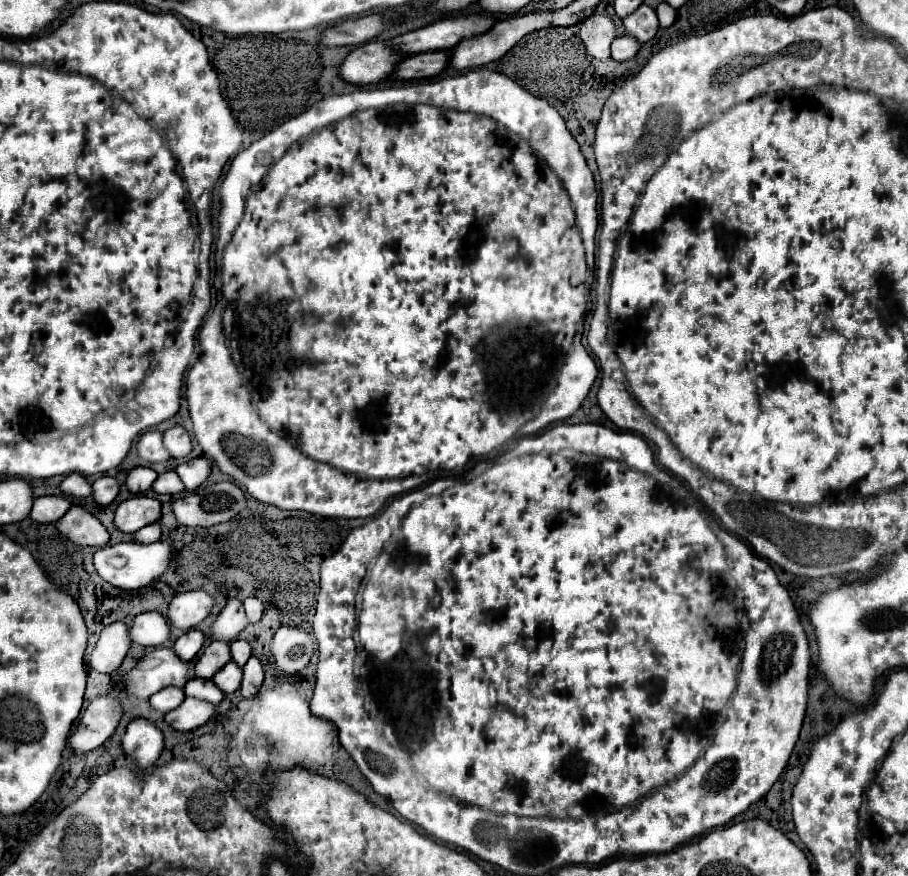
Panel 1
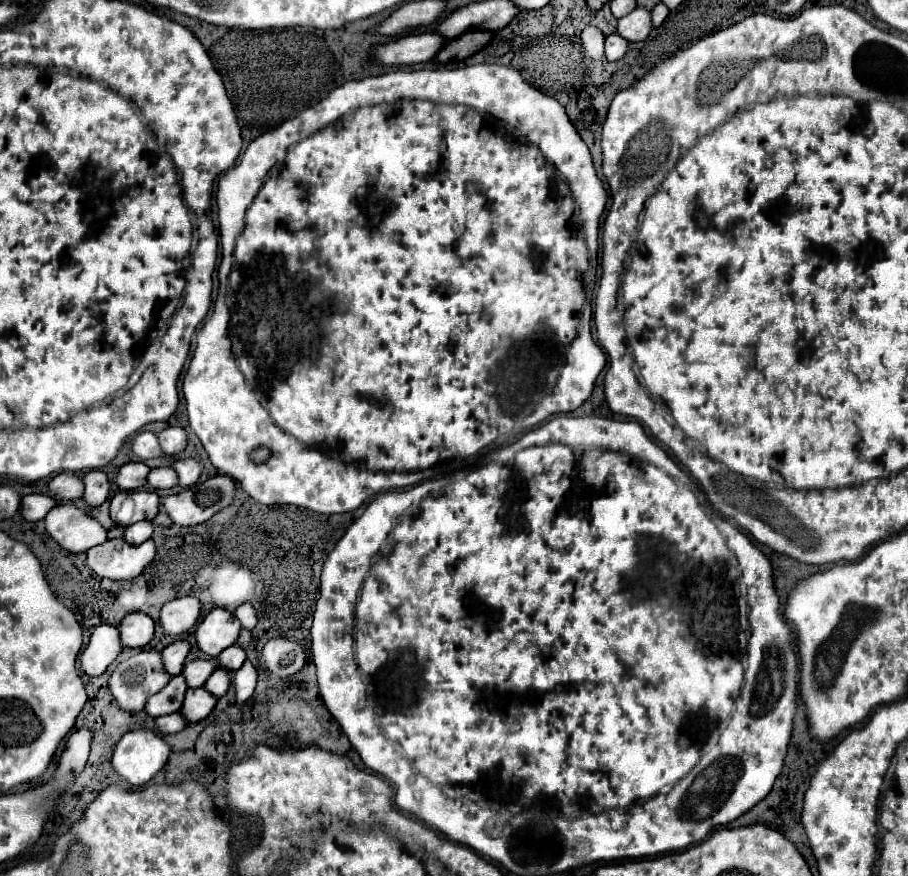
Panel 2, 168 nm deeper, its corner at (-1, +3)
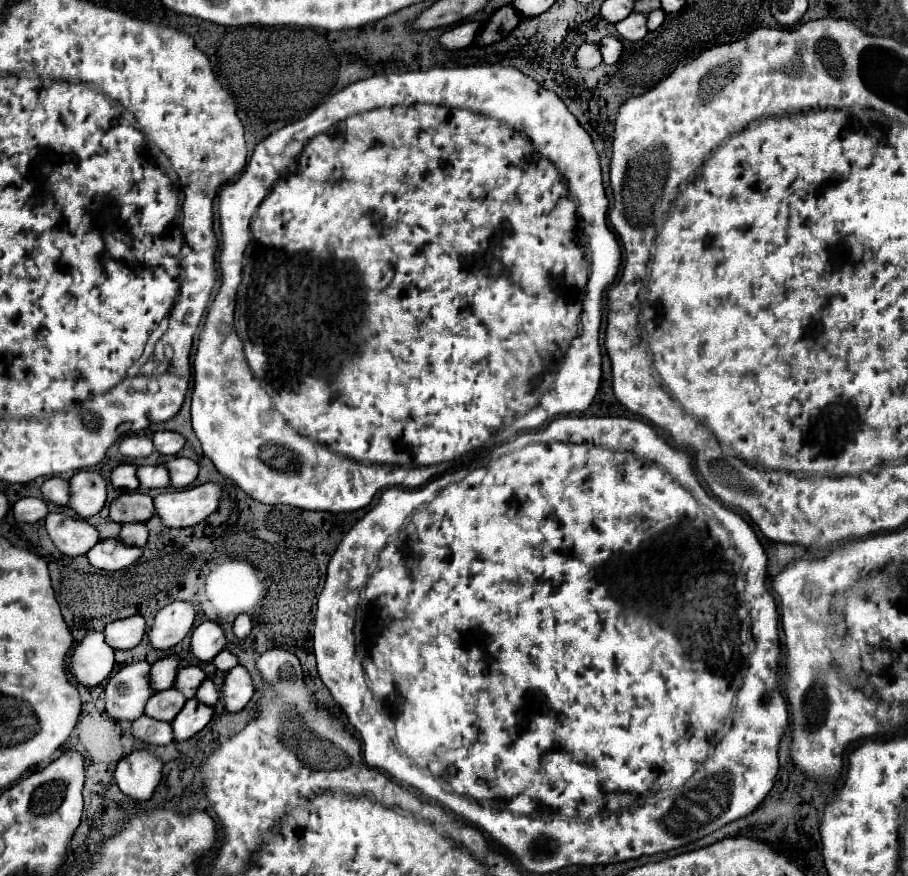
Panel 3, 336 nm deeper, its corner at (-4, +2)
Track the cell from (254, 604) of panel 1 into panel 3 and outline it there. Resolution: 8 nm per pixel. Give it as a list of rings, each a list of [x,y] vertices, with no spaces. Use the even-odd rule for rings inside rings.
[[[240,614],[240,616],[236,618],[232,630],[234,630],[234,634],[236,634],[238,638],[246,638],[246,636],[250,634],[250,630],[252,630],[252,620],[250,620],[250,616]]]

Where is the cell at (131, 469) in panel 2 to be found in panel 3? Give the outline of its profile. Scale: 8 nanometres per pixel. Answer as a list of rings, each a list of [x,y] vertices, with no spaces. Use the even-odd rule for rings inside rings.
[[[120,464],[118,468],[114,468],[110,480],[112,480],[112,486],[126,492],[126,490],[138,490],[140,482],[138,482],[138,476],[136,476],[136,470],[138,466],[134,464]]]

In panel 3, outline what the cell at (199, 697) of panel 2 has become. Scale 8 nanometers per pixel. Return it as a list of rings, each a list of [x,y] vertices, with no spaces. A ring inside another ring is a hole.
[[[196,698],[186,700],[184,708],[178,712],[178,716],[172,722],[174,728],[174,740],[182,742],[192,738],[196,732],[200,732],[210,720],[212,720],[214,708],[206,706],[206,704],[198,704]]]

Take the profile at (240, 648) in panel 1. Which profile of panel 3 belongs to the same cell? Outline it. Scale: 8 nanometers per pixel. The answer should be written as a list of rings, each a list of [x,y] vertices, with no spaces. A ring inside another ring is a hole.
[[[222,650],[212,662],[214,662],[214,666],[216,666],[218,670],[222,670],[222,672],[228,672],[230,668],[238,666],[238,658],[236,658],[232,652],[228,652],[228,650]]]

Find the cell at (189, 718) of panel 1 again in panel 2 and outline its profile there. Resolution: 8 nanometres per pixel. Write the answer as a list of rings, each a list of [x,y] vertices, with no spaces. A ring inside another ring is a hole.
[[[171,713],[171,715],[163,715],[163,717],[157,717],[155,719],[155,729],[161,733],[161,735],[171,735],[171,733],[179,733],[187,727],[185,719],[181,713]]]

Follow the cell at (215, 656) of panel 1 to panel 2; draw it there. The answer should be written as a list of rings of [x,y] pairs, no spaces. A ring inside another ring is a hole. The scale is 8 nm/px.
[[[197,659],[191,661],[183,667],[183,677],[187,681],[187,687],[203,687],[203,683],[207,681],[207,677],[211,675],[213,669],[219,667],[217,659]]]

